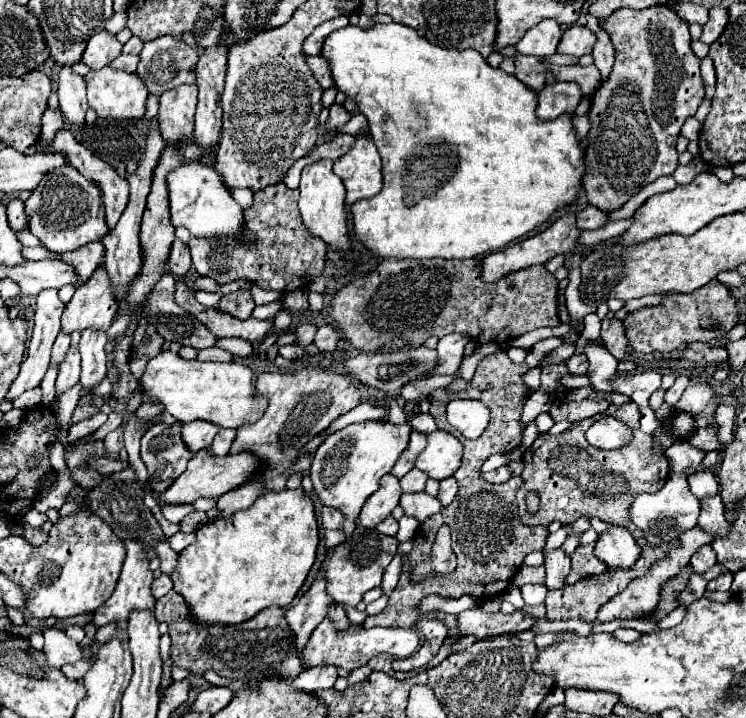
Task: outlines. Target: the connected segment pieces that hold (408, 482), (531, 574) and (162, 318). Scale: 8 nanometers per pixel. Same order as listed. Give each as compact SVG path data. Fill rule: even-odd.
M413 468L401 478L401 488L403 488L403 492L423 492L425 482L427 482L427 474Z
M523 566L513 582L511 582L515 588L521 588L523 584L545 584L545 566L537 566L537 568L527 568Z
M167 272L161 276L161 280L153 286L153 290L145 296L145 300L139 306L139 314L141 320L145 322L155 322L157 326L161 326L161 336L169 342L179 342L183 346L193 346L193 348L211 348L215 346L215 334L211 334L211 330L207 326L203 326L197 318L193 318L193 314L181 310L181 306L177 306L175 302L175 278Z

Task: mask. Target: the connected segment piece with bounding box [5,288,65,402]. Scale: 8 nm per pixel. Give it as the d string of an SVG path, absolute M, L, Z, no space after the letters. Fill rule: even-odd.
M49 288L49 290L41 290L41 294L37 294L37 310L35 310L35 326L33 326L33 336L31 336L31 342L29 342L29 352L27 352L27 358L25 362L21 364L21 372L19 376L13 380L11 388L9 388L9 394L5 400L13 402L15 398L19 398L25 390L31 390L35 386L41 384L47 368L49 368L49 350L59 334L59 320L61 320L61 314L63 314L63 308L65 304L59 300L59 290L57 288Z

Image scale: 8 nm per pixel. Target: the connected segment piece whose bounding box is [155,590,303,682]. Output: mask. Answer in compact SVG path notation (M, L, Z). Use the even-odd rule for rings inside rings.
M171 590L157 600L155 618L169 624L173 664L187 670L191 676L203 678L207 670L213 670L229 680L261 682L267 678L291 680L303 670L299 650L295 646L295 634L285 622L283 610L277 606L265 608L241 624L197 624L185 598ZM219 654L223 660L219 658Z

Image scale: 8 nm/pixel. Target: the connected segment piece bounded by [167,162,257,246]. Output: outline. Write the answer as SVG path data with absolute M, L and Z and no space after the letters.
M197 162L183 164L169 172L169 206L171 206L171 224L175 228L185 227L191 236L211 238L211 236L233 236L247 246L257 242L257 234L245 230L243 208L233 200L231 192L223 186L217 172L211 166L201 166Z

